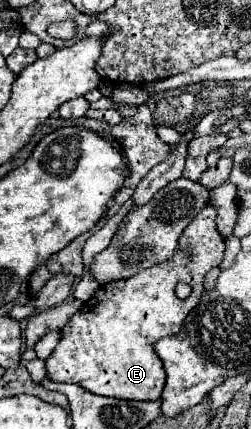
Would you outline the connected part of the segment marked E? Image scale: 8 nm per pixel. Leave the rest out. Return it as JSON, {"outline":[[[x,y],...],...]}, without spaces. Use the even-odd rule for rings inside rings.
{"outline":[[[206,204],[198,216],[186,226],[178,240],[176,254],[166,260],[164,264],[156,264],[152,268],[146,268],[144,272],[138,272],[132,278],[126,280],[112,280],[96,290],[96,294],[82,304],[82,308],[68,320],[68,324],[62,328],[62,338],[52,352],[52,356],[46,360],[48,376],[54,382],[70,382],[80,384],[84,390],[98,394],[98,396],[110,396],[110,398],[122,398],[122,400],[158,400],[164,388],[166,372],[162,368],[160,358],[152,350],[154,340],[160,340],[164,336],[176,336],[188,316],[188,312],[200,302],[202,296],[202,282],[208,270],[216,268],[222,262],[224,254],[224,240],[216,230],[216,208],[212,204]],[[178,282],[186,282],[192,286],[192,294],[186,300],[178,300],[174,294],[174,288]]]}

